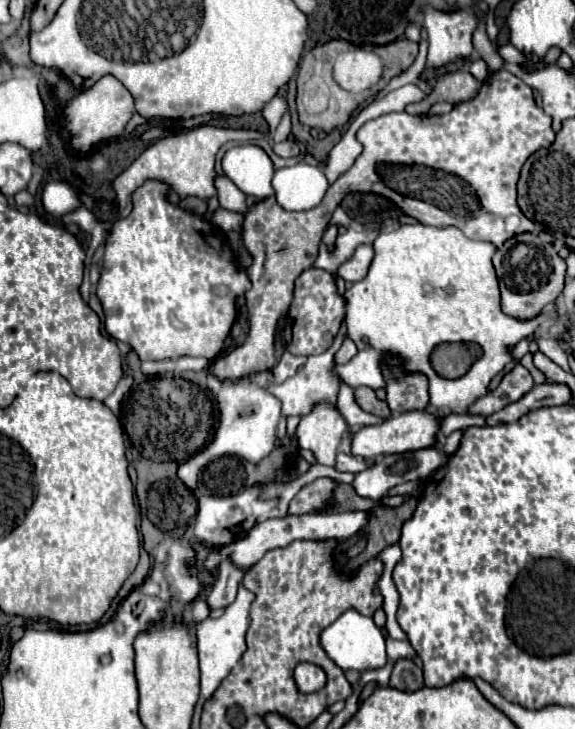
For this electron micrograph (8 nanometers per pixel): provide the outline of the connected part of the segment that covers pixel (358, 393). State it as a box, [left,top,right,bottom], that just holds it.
[355,387,391,419]

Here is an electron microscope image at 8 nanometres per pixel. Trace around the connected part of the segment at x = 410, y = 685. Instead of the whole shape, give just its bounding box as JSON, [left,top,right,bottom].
[389,659,423,691]

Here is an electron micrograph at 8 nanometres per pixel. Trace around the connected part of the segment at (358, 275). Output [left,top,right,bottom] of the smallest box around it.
[337,245,373,283]

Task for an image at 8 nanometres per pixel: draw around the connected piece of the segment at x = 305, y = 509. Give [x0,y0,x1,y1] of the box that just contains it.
[289,479,337,515]

